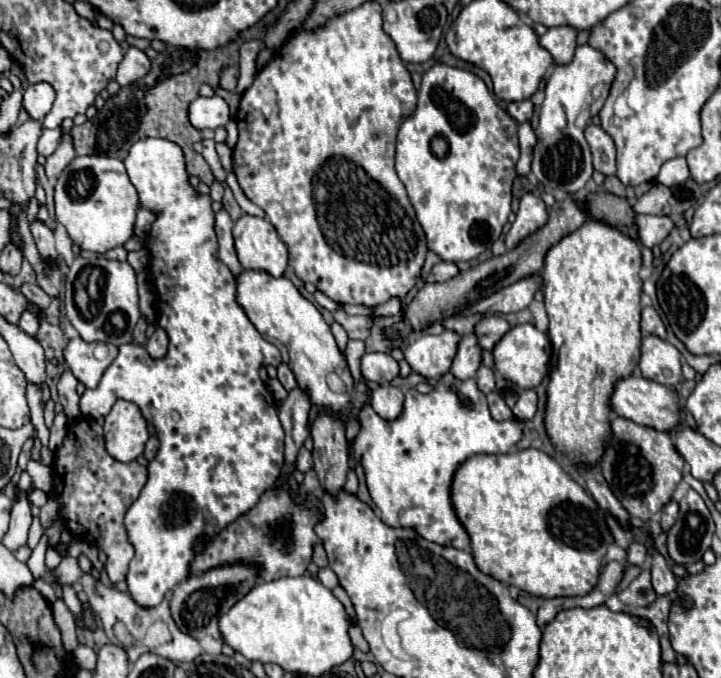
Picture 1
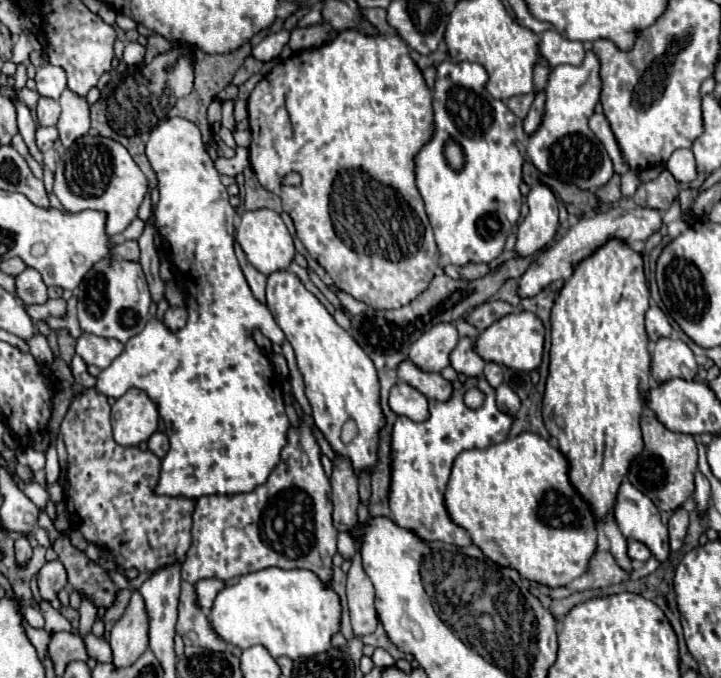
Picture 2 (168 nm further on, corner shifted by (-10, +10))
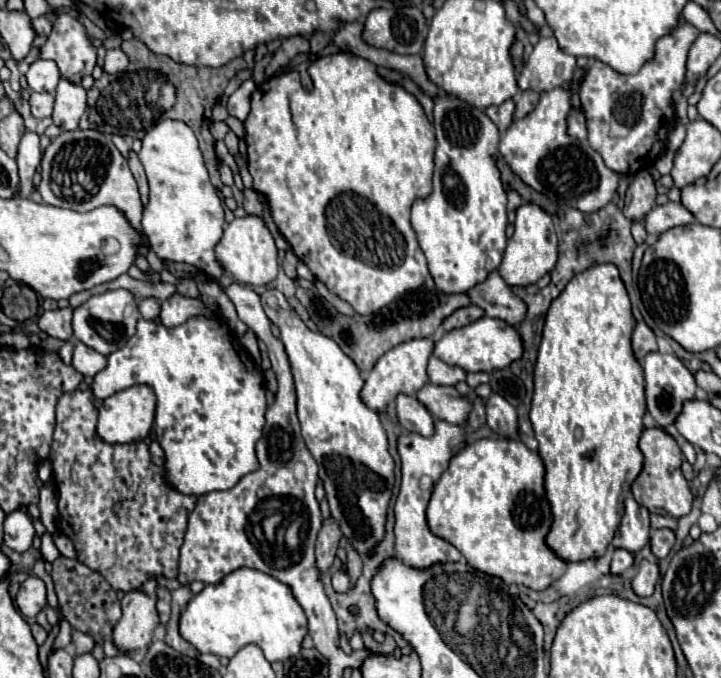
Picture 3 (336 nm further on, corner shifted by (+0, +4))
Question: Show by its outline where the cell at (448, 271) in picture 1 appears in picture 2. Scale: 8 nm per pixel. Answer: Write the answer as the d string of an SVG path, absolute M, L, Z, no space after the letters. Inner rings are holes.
M470 262L464 266L454 266L454 264L444 266L444 272L450 278L462 278L462 280L476 280L478 276L484 276L488 270L490 270L488 264L476 264L476 262Z

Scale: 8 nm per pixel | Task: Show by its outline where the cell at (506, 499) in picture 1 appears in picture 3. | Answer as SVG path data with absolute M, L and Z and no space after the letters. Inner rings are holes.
M482 438L466 444L458 454L454 454L450 466L434 484L426 520L432 534L456 546L472 568L502 578L506 584L546 590L566 570L566 562L560 562L544 542L544 534L548 534L552 524L552 512L544 494L544 464L540 456L528 450L520 440Z

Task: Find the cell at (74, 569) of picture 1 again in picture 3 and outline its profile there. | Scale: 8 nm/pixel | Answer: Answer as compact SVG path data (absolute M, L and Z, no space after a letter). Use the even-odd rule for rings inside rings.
M30 574L16 594L16 606L24 616L36 616L46 606L46 584Z

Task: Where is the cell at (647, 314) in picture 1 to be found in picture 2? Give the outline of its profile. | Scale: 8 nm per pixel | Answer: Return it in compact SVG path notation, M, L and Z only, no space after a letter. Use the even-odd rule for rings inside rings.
M652 304L650 310L646 312L646 332L648 332L650 340L670 336L670 332L672 332L672 326L670 326L666 314L656 304Z

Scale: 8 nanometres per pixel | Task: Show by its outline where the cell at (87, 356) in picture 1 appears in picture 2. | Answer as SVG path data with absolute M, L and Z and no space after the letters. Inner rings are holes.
M84 332L76 340L76 354L82 356L86 364L92 364L100 370L108 368L110 362L122 352L124 352L124 344L114 338L100 338L100 336Z

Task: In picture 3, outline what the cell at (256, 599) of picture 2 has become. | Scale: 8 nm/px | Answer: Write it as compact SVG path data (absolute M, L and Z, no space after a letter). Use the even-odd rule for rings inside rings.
M238 568L228 576L224 576L218 584L206 584L202 592L194 594L180 614L178 628L182 638L190 642L194 648L198 648L202 654L208 652L208 654L232 658L236 650L240 650L242 646L256 644L262 648L268 662L276 662L276 660L284 662L292 654L296 654L296 650L300 650L302 638L306 634L306 614L302 606L292 598L292 590L288 590L288 586L284 586L282 582L260 570Z

